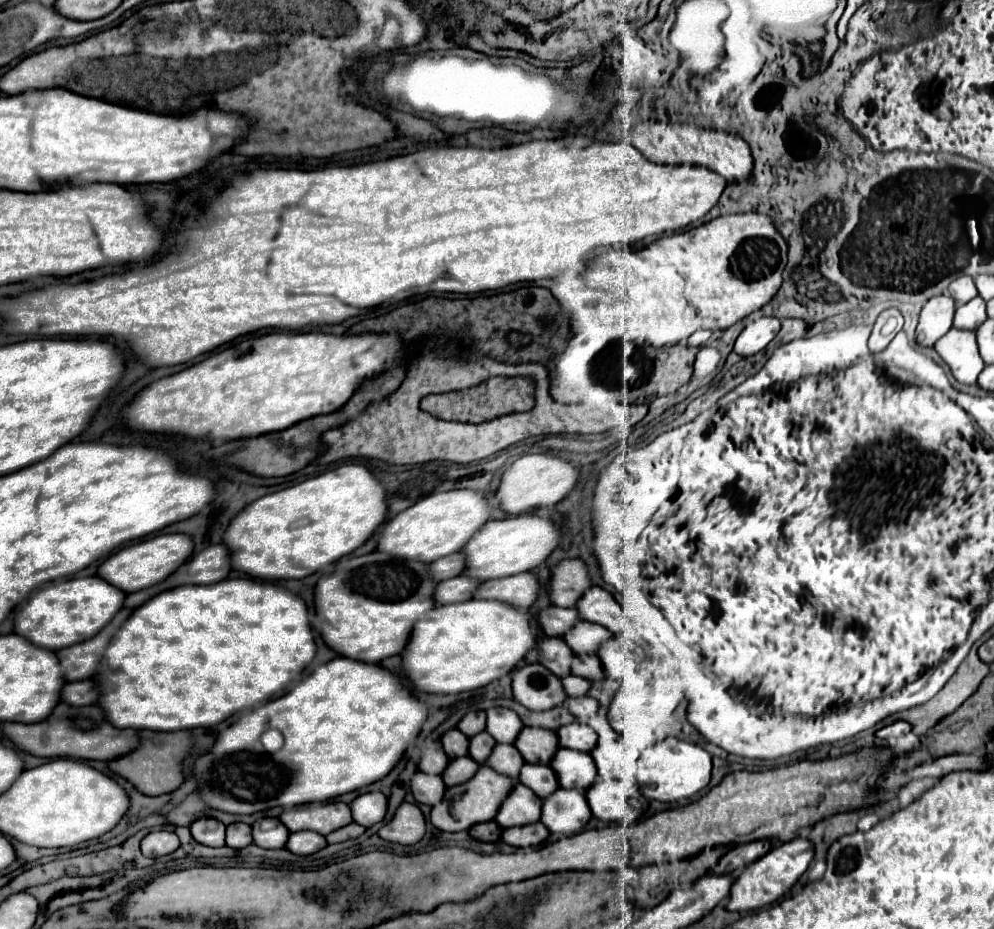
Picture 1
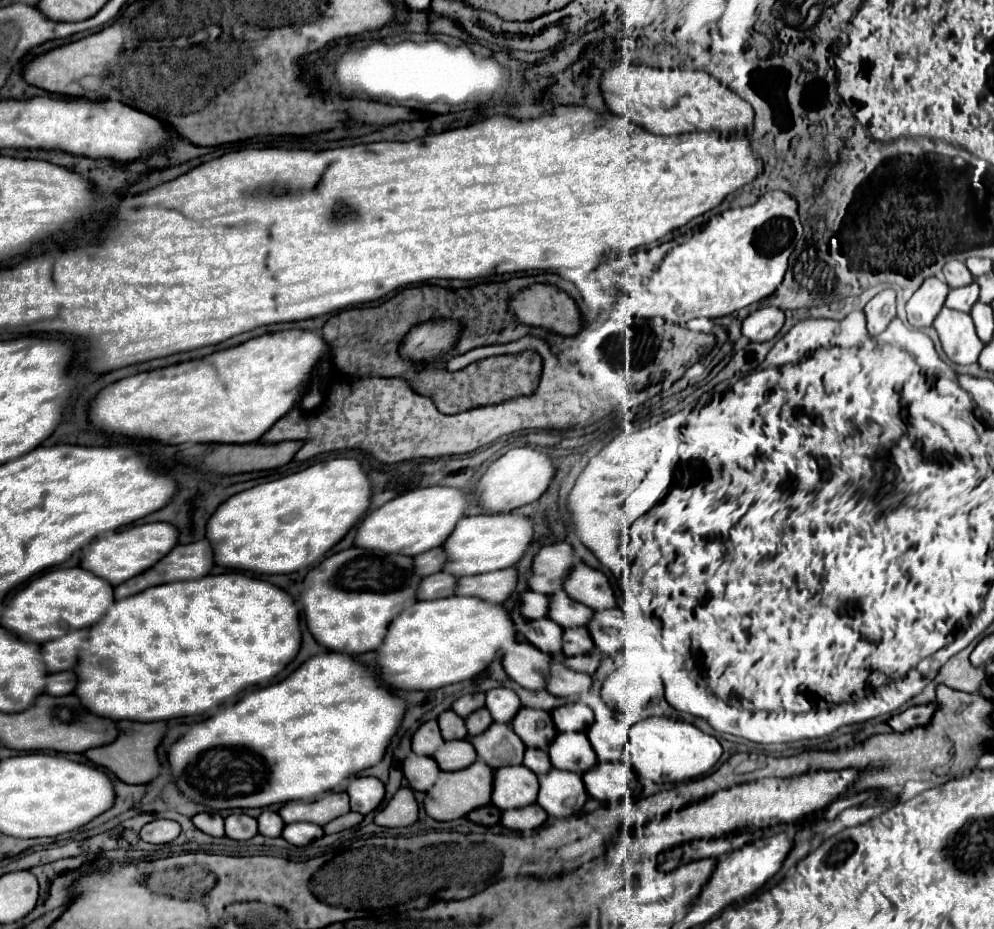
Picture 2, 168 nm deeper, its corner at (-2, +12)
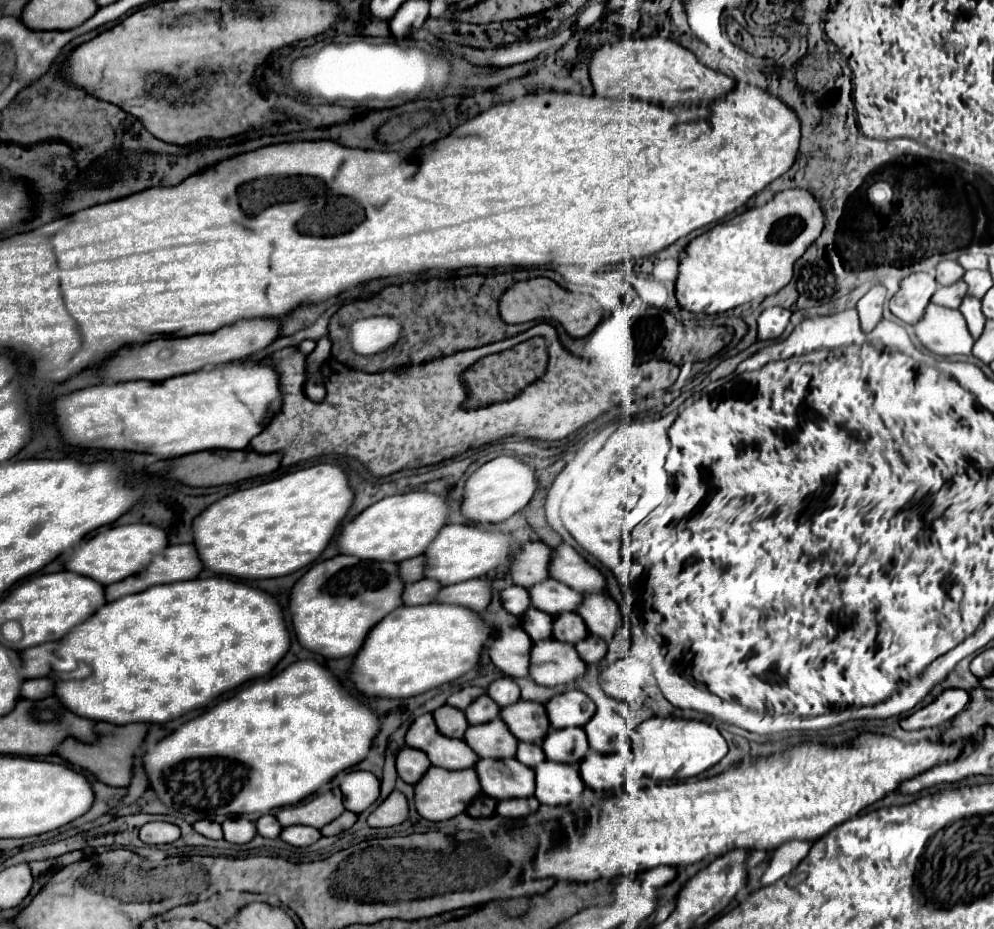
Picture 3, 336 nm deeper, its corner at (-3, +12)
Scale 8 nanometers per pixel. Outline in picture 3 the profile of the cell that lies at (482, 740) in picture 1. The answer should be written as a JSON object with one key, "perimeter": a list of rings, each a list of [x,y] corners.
{"perimeter":[[[481,695],[465,709],[465,717],[469,725],[481,725],[485,721],[493,721],[495,717],[499,717],[499,707],[487,695]]]}

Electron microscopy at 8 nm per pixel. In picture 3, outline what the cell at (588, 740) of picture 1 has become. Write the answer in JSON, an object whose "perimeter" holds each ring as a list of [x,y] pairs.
{"perimeter":[[[567,691],[563,695],[553,697],[553,701],[545,705],[545,709],[555,729],[583,727],[585,721],[593,717],[595,703],[583,691]]]}

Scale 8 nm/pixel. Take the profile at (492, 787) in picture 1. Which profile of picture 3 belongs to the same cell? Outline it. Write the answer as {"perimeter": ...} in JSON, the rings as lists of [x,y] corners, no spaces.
{"perimeter":[[[431,767],[425,773],[425,777],[415,785],[415,807],[419,815],[429,821],[447,821],[463,813],[479,793],[481,793],[481,783],[475,769],[447,771],[441,767]]]}

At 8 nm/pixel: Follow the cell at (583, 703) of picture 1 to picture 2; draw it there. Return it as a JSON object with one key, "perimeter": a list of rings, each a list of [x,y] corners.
{"perimeter":[[[564,655],[552,657],[548,667],[546,691],[556,697],[570,697],[576,693],[584,693],[592,687],[592,677],[586,673],[576,673],[564,665]]]}

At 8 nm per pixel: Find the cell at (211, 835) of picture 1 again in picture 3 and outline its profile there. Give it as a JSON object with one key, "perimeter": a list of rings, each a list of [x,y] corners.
{"perimeter":[[[201,819],[201,821],[195,821],[193,823],[193,829],[209,839],[223,839],[223,831],[221,831],[221,825],[215,823],[215,821],[209,821],[209,819]]]}

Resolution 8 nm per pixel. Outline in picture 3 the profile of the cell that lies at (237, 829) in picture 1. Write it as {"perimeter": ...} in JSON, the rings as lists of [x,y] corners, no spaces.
{"perimeter":[[[231,817],[223,821],[223,833],[229,843],[243,845],[243,843],[249,843],[253,835],[257,835],[257,827],[253,821],[245,817]]]}

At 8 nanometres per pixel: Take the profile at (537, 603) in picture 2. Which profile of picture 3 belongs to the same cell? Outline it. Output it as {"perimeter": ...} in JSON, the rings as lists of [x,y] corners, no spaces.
{"perimeter":[[[517,585],[513,587],[507,587],[501,591],[501,599],[503,599],[503,607],[515,615],[515,617],[521,617],[527,609],[531,609],[531,597],[529,597],[529,591],[527,589],[521,589]]]}

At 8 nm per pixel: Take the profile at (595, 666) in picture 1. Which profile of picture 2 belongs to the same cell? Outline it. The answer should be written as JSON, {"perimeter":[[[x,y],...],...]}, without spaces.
{"perimeter":[[[586,627],[584,629],[564,629],[564,649],[562,649],[562,653],[566,657],[590,653],[594,649],[596,649],[594,641],[592,641]]]}

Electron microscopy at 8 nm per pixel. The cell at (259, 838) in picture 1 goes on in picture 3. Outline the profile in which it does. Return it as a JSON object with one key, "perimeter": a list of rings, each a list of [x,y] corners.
{"perimeter":[[[263,815],[263,817],[257,821],[257,831],[259,831],[261,837],[275,839],[275,837],[279,837],[279,833],[281,833],[281,823],[275,819],[275,815]]]}

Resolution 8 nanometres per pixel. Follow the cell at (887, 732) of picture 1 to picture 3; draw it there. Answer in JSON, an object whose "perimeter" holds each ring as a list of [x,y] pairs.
{"perimeter":[[[947,689],[943,691],[933,703],[921,707],[913,715],[899,721],[903,729],[925,729],[925,727],[939,727],[949,723],[957,713],[965,709],[969,701],[969,693],[963,689]]]}

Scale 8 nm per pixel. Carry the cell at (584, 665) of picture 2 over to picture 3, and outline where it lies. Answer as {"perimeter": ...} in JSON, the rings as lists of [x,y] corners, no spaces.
{"perimeter":[[[587,637],[585,641],[579,641],[577,645],[575,645],[575,649],[577,649],[577,653],[579,653],[579,657],[587,663],[587,665],[593,665],[593,663],[599,663],[603,657],[605,657],[605,653],[607,653],[607,643],[605,641],[601,641],[599,637]]]}

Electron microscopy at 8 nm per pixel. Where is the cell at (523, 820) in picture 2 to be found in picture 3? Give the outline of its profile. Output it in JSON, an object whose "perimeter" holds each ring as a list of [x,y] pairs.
{"perimeter":[[[529,797],[529,799],[513,799],[513,801],[499,801],[497,803],[497,813],[501,817],[509,817],[509,819],[529,817],[537,809],[539,809],[539,801],[535,797]]]}

